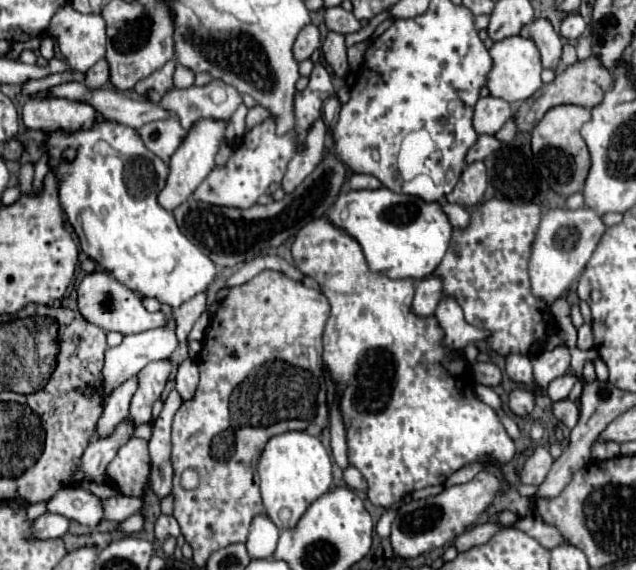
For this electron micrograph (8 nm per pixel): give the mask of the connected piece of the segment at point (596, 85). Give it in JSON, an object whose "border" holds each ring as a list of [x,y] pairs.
{"border":[[[592,54],[590,58],[586,60],[578,60],[574,62],[572,66],[568,66],[564,72],[556,74],[554,82],[550,84],[544,84],[534,96],[530,96],[528,100],[524,100],[516,112],[516,122],[518,122],[518,128],[520,132],[530,132],[536,122],[540,122],[540,118],[554,106],[560,106],[560,104],[576,104],[576,106],[584,106],[584,108],[594,108],[602,102],[602,96],[604,92],[608,92],[612,86],[614,86],[614,70],[608,70],[602,66],[600,58],[596,54]]]}

